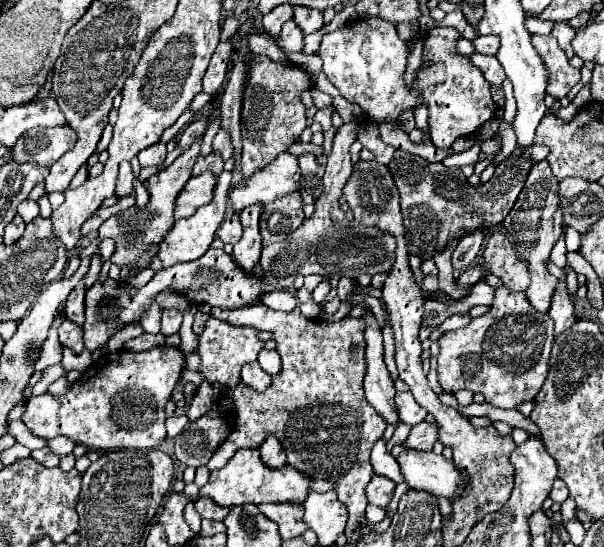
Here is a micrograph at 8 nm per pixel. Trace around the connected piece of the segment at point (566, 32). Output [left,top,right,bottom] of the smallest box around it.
[553,23,575,57]

